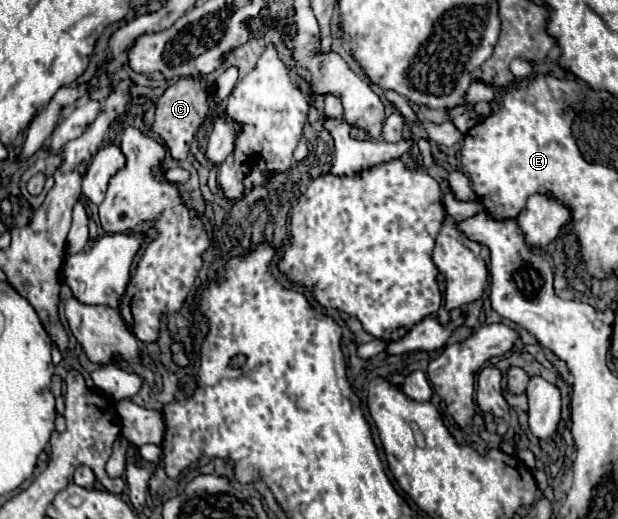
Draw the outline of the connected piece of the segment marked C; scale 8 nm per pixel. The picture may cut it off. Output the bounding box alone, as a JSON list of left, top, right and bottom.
[153,79,207,159]

